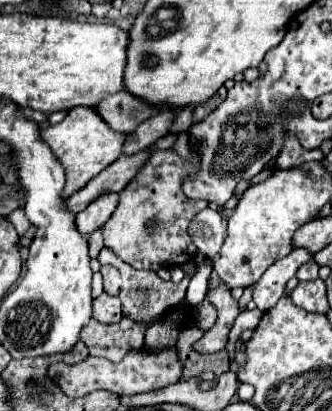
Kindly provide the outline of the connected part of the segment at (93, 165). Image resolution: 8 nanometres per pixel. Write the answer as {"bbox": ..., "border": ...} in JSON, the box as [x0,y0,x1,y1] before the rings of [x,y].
{"bbox":[41,108,125,198],"border":[[[71,108],[63,122],[41,128],[41,136],[65,170],[65,188],[61,194],[63,198],[69,198],[81,190],[91,178],[113,164],[121,156],[121,146],[125,142],[125,134],[111,130],[93,108]]]}

